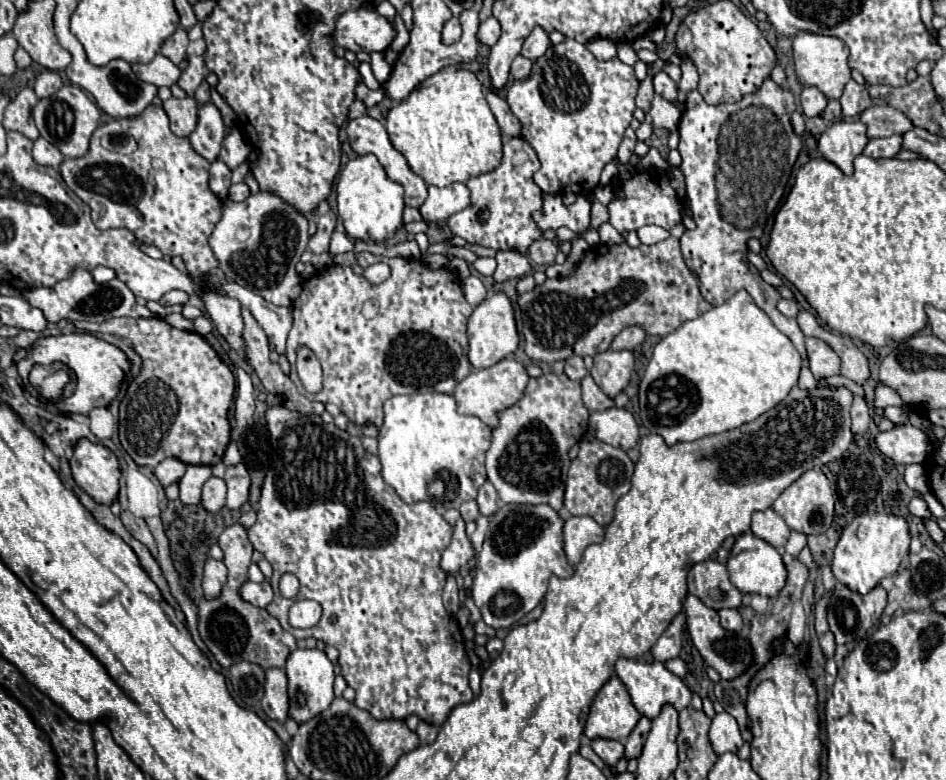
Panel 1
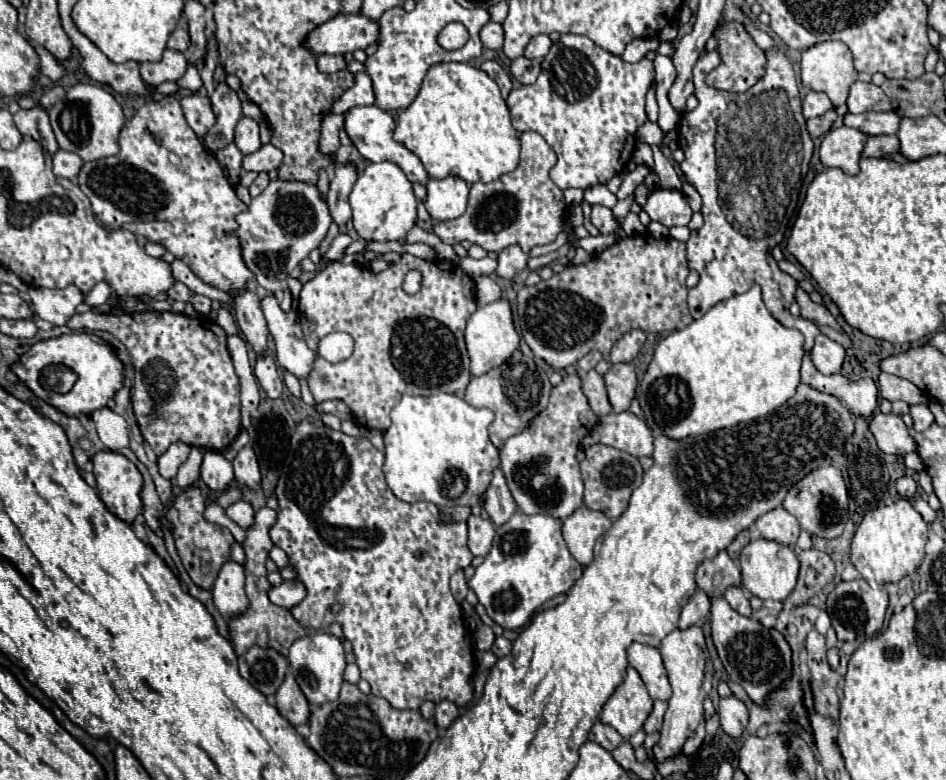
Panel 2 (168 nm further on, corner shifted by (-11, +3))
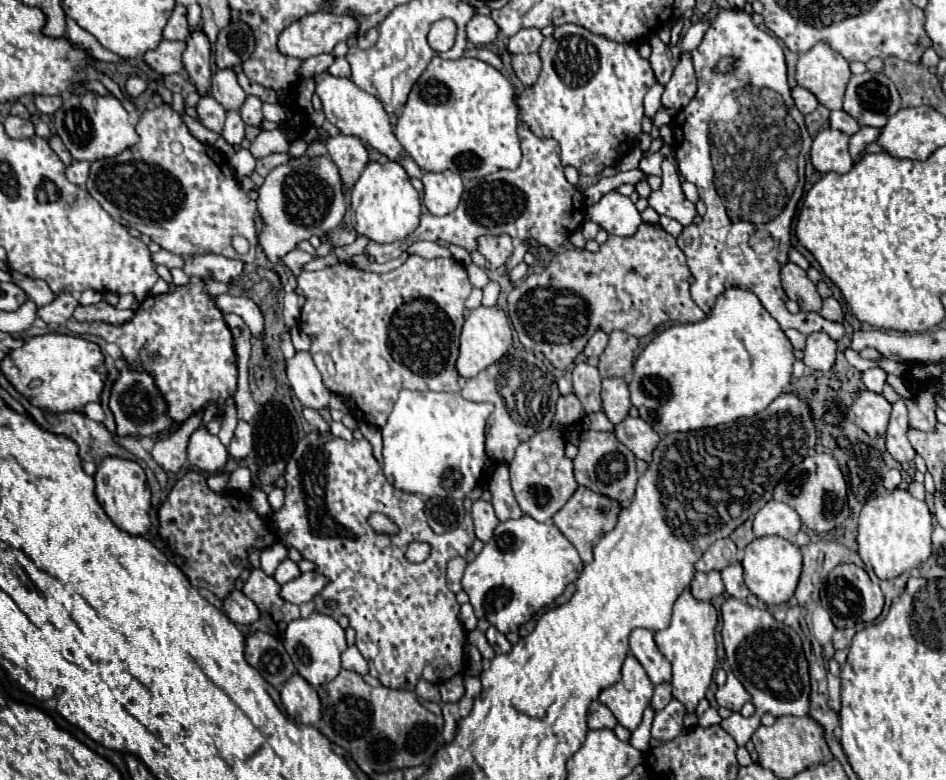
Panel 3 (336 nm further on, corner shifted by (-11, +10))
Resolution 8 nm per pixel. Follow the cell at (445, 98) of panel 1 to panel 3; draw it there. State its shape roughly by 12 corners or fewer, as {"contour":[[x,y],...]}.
{"contour":[[436,56],[394,136],[464,180],[522,158],[514,86]]}

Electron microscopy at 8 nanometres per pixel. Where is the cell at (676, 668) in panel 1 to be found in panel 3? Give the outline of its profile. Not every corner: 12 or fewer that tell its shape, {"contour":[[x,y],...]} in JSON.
{"contour":[[686,588],[656,646],[688,712],[716,668],[718,612]]}

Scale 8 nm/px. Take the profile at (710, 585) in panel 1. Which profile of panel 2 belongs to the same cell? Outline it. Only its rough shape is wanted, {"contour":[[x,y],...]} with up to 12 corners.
{"contour":[[720,551],[698,565],[696,583],[708,597],[740,587],[740,569]]}

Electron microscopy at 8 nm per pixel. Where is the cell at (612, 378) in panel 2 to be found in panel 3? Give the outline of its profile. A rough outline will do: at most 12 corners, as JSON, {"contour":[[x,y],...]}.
{"contour":[[624,378],[602,380],[602,410],[620,424],[630,410]]}

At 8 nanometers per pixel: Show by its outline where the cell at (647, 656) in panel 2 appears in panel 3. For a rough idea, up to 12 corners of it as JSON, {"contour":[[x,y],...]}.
{"contour":[[654,632],[630,634],[630,650],[652,684],[672,680],[666,656],[654,644]]}

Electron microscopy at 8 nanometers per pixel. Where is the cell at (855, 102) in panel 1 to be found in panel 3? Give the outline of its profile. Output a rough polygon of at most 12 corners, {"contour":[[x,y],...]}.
{"contour":[[884,74],[850,78],[844,112],[882,128],[898,110],[898,90]]}

